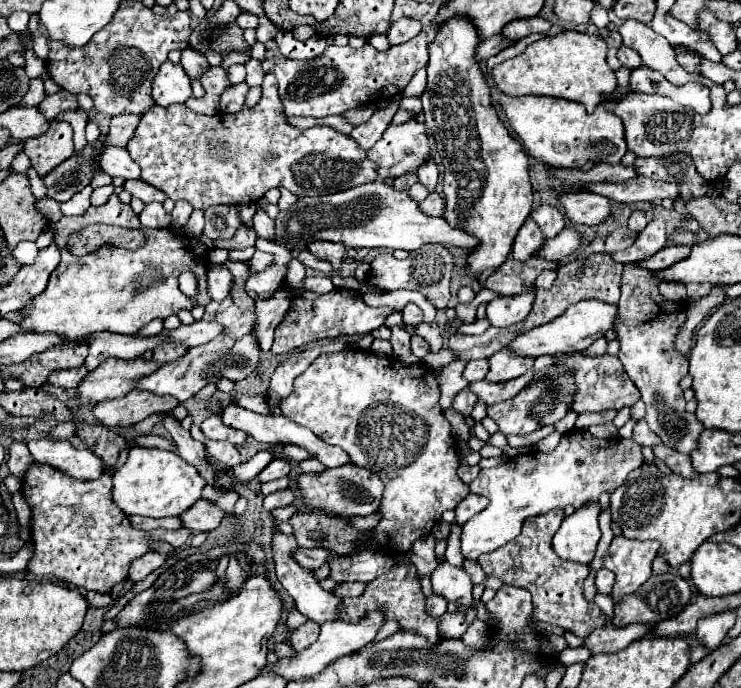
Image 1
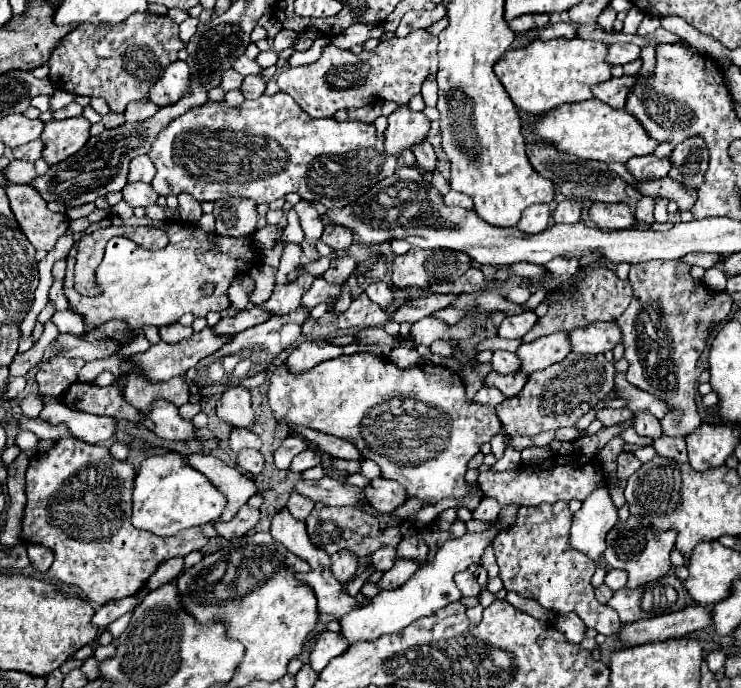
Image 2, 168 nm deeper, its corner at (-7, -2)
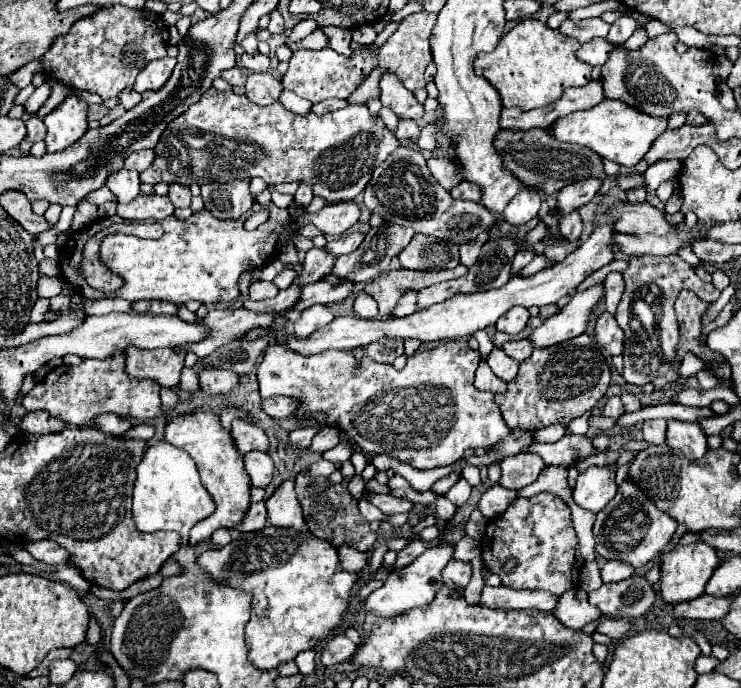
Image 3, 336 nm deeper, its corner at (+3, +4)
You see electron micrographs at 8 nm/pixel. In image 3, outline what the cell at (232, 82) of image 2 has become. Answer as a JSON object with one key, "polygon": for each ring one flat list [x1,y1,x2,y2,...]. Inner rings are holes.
{"polygon":[[234,66,234,68,230,68,230,70,224,70,224,72,222,72,222,78,224,78,226,82,230,82,232,86,244,86,244,82,246,82,246,72,244,72,244,68]]}

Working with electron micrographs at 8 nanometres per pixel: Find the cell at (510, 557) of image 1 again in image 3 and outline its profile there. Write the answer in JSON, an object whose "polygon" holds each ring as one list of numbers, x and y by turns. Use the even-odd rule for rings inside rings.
{"polygon":[[550,492,516,498,504,514,488,522,480,540,484,566,498,574,504,586,514,590,546,590,554,596,562,596,566,590,578,586,582,562,578,560,576,544,570,508]]}

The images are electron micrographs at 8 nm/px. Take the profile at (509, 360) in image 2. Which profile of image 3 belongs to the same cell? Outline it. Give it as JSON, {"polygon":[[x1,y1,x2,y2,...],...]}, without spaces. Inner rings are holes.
{"polygon":[[510,340,510,342,506,342,506,344,502,346,502,350,506,352,506,356,524,362,524,360,532,354,534,348,532,348,530,340]]}

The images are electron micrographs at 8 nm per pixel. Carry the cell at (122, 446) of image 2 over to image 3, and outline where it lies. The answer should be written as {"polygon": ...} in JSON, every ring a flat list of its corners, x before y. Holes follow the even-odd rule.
{"polygon":[[138,424,132,426,128,432,124,432,120,438,124,440,150,440,154,436,154,428,150,424]]}

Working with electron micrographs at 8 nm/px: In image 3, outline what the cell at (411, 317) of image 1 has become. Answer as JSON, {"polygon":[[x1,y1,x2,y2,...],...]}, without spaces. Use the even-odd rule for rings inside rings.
{"polygon":[[494,348,490,352,490,368,504,382,512,382,512,378,516,378,516,374,518,374,518,362,504,356,504,352,500,348]]}

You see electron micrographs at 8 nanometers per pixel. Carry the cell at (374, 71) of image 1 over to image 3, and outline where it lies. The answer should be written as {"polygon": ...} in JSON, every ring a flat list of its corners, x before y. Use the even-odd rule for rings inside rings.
{"polygon":[[416,12,408,18,404,18,402,24,398,26,398,30,380,48,364,46,360,50,354,50,352,56,342,56,342,54,334,52,332,48,298,50,292,54,288,72,282,76,280,82,284,88,292,90,300,98,310,100,312,104,318,104,326,98,348,98,374,68,380,68,382,74,392,72,408,90,426,88,424,68,432,62,428,36,430,36,434,22,436,22,434,14]]}

